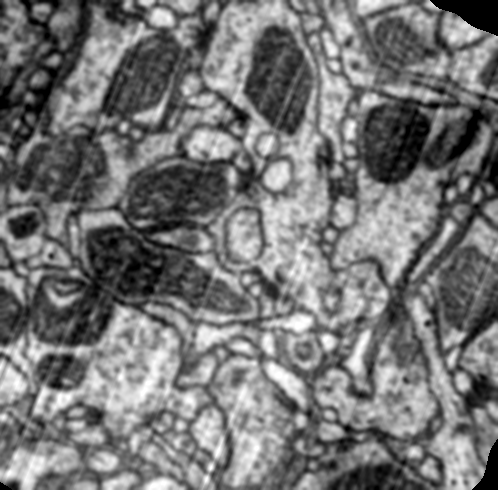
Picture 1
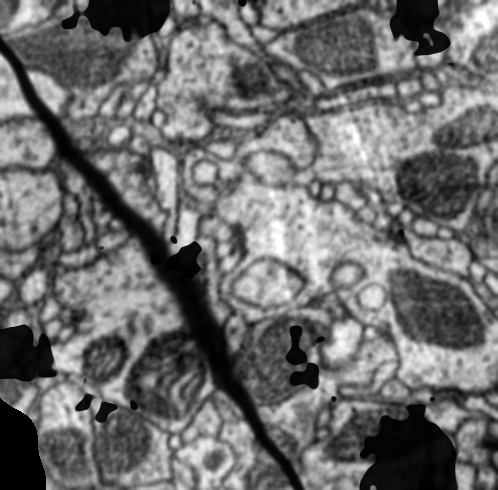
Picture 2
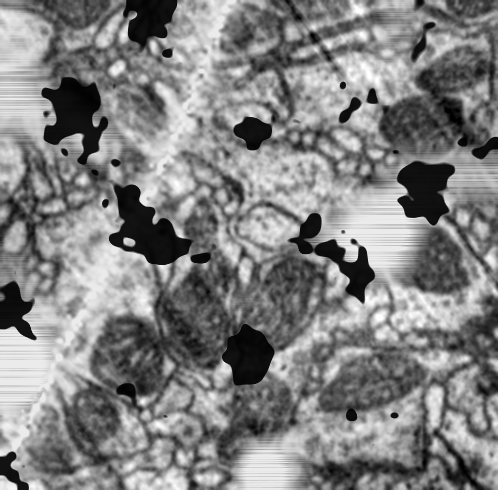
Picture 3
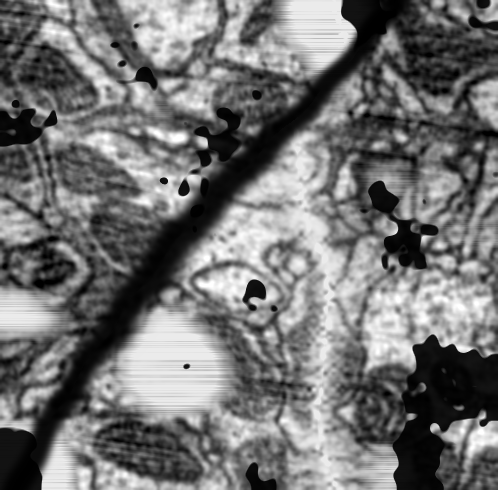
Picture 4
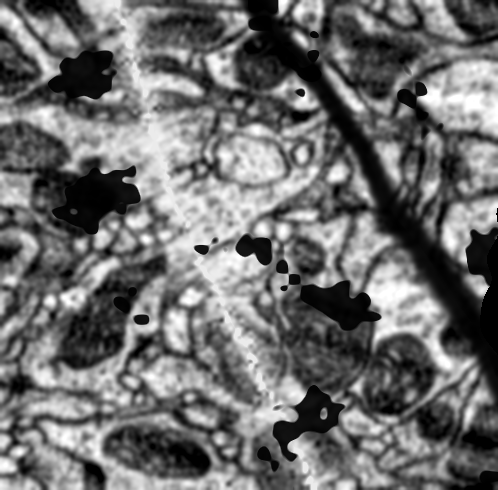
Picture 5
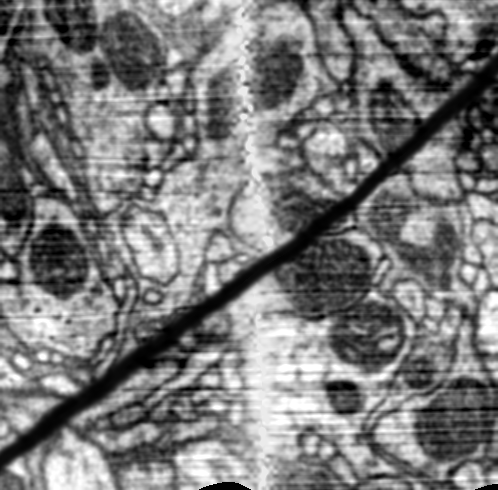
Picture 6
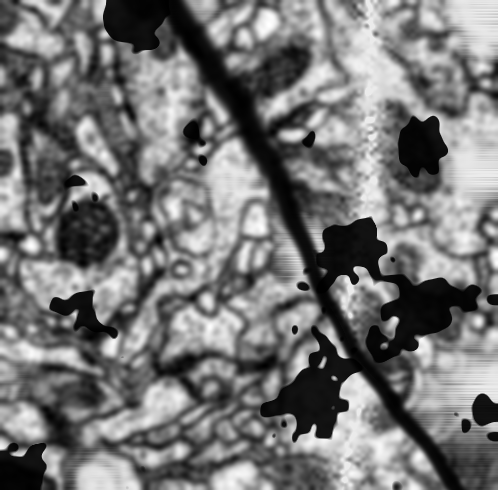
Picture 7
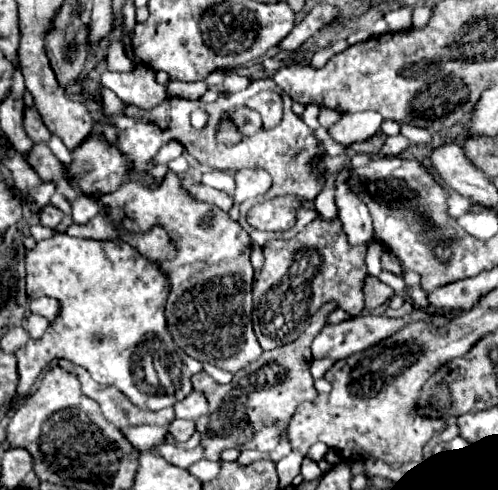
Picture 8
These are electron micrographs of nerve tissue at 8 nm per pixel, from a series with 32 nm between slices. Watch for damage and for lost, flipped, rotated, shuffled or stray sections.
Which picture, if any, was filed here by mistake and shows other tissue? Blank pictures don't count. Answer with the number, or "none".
none

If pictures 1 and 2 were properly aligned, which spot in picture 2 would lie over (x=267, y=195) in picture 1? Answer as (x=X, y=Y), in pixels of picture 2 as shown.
(x=323, y=276)

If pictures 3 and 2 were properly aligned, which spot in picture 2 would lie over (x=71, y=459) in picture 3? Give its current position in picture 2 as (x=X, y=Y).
(x=96, y=482)

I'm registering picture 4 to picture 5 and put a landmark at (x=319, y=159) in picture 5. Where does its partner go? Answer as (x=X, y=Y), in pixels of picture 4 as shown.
(x=326, y=172)

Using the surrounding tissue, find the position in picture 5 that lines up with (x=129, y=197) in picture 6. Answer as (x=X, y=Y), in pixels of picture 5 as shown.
(x=204, y=147)

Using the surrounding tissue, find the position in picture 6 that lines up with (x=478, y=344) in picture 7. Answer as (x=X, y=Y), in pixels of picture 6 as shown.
(x=468, y=293)

